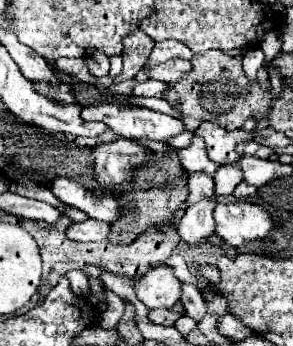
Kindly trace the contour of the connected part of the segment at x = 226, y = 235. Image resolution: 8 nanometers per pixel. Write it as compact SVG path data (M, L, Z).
M242 200L234 204L218 204L214 214L216 236L236 248L254 240L262 240L272 228L276 228L266 210Z

